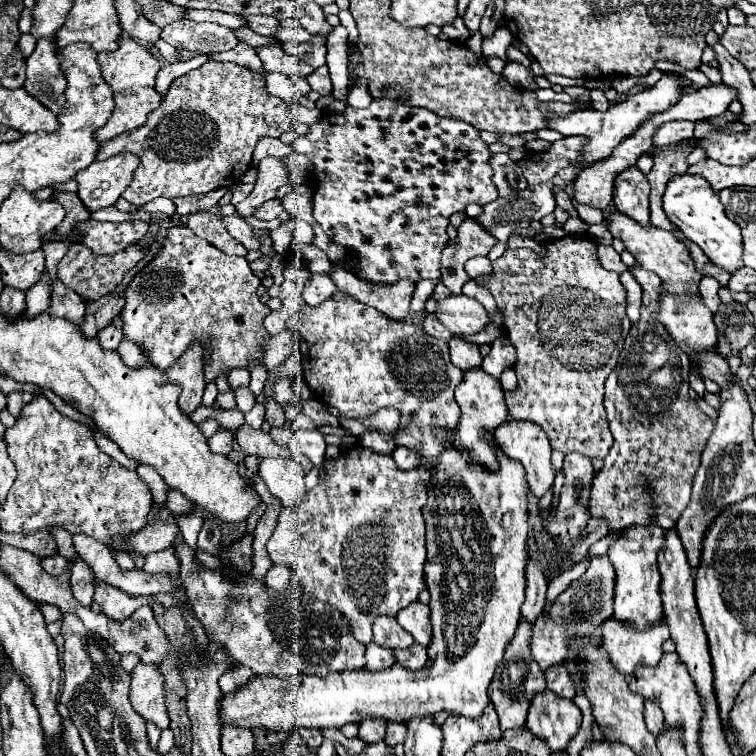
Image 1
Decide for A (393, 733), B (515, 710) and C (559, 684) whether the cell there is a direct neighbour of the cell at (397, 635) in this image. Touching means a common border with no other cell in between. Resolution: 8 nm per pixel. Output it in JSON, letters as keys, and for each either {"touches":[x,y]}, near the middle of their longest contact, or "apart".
{"A":"apart","B":"apart","C":"apart"}

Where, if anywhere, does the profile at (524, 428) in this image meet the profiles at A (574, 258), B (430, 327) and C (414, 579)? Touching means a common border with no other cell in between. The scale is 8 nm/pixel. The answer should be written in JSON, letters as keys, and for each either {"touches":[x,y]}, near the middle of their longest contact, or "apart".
{"A":{"touches":[537,426]},"B":"apart","C":"apart"}

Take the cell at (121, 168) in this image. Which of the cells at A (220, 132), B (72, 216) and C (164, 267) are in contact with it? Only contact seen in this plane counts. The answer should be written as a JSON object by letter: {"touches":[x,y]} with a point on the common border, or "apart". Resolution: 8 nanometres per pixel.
{"A":{"touches":[134,170]},"B":{"touches":[83,203]},"C":"apart"}

